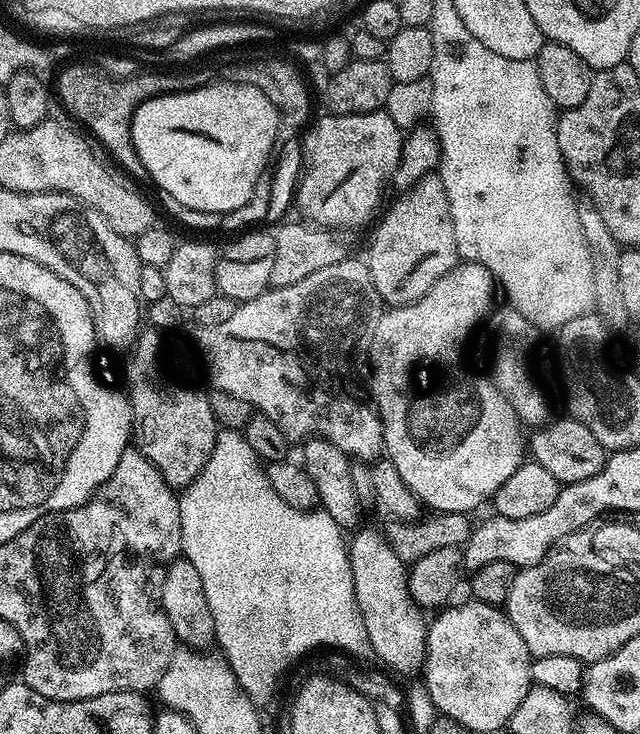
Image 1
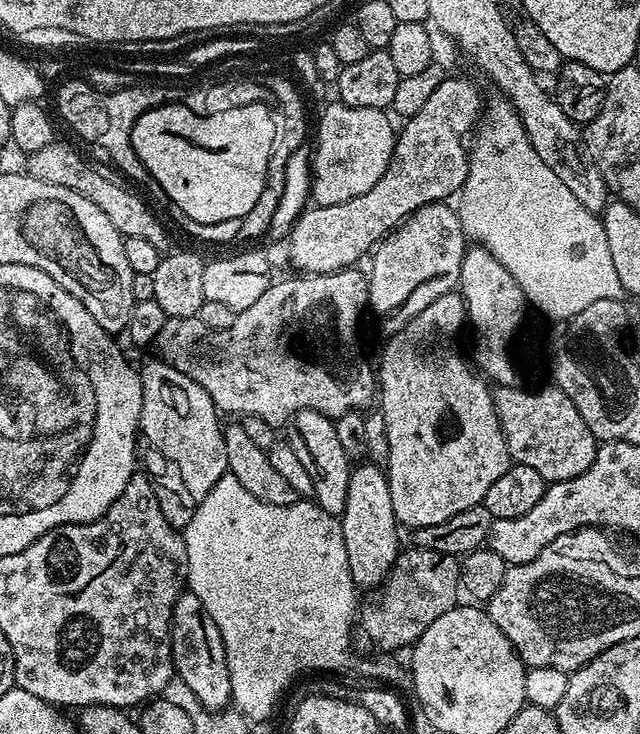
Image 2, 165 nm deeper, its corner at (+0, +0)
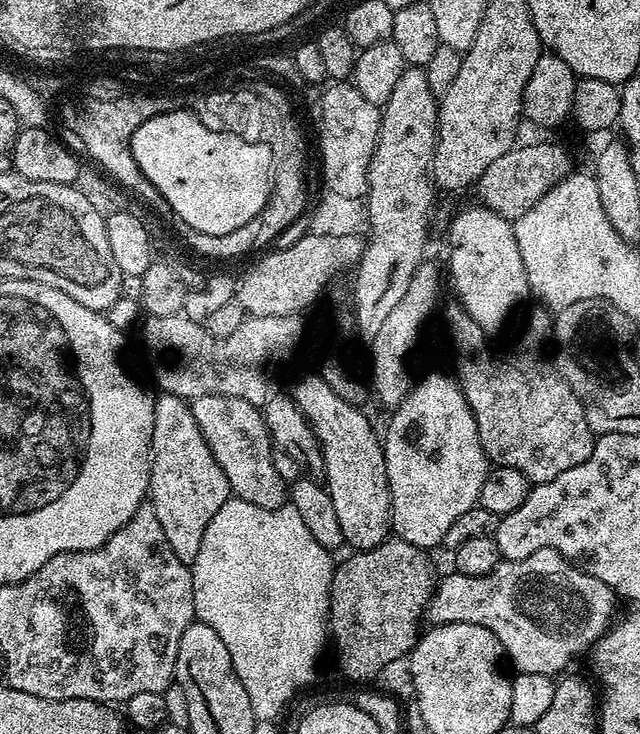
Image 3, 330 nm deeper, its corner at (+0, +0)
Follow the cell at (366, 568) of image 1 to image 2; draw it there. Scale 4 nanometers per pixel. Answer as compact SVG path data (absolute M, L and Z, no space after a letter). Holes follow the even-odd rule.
M369 462L353 467L350 486L346 494L346 510L339 517L340 529L346 542L346 558L350 562L350 574L357 589L372 588L384 584L388 572L402 551L400 536L396 533L398 521L394 514L394 502L390 502L390 486L385 469Z

